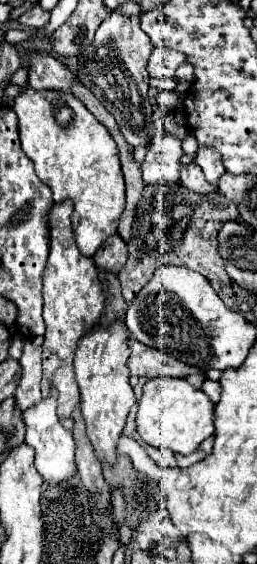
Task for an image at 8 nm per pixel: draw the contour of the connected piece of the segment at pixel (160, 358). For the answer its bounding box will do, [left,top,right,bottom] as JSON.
[128,338,206,378]

